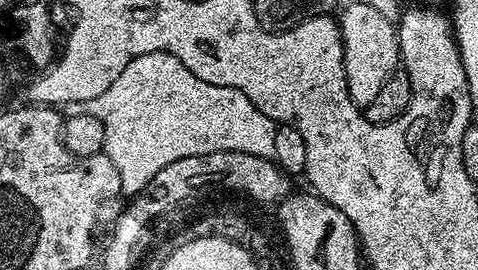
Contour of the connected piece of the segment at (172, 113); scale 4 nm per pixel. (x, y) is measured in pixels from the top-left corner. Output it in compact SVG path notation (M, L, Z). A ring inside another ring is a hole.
M168 51L145 53L125 69L97 97L70 104L72 115L92 115L105 125L103 151L121 176L124 196L134 197L173 161L205 153L253 153L273 160L273 133L277 126L245 93L225 85L201 81Z

